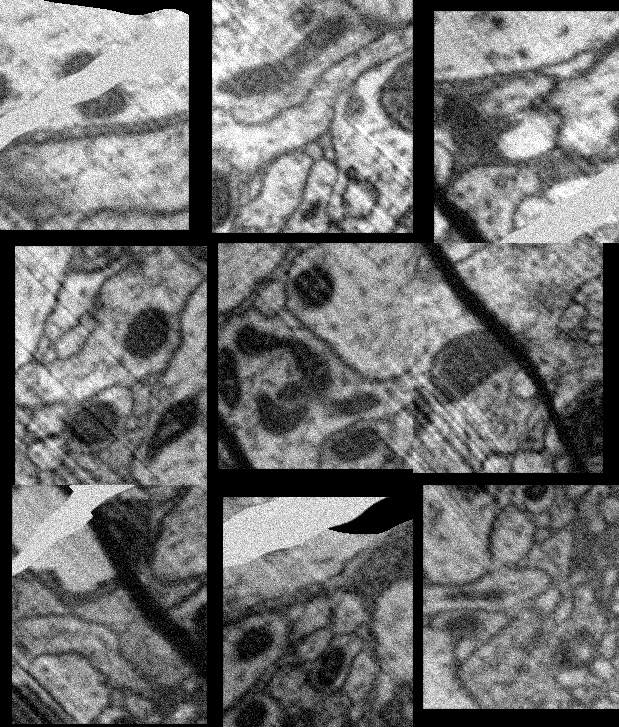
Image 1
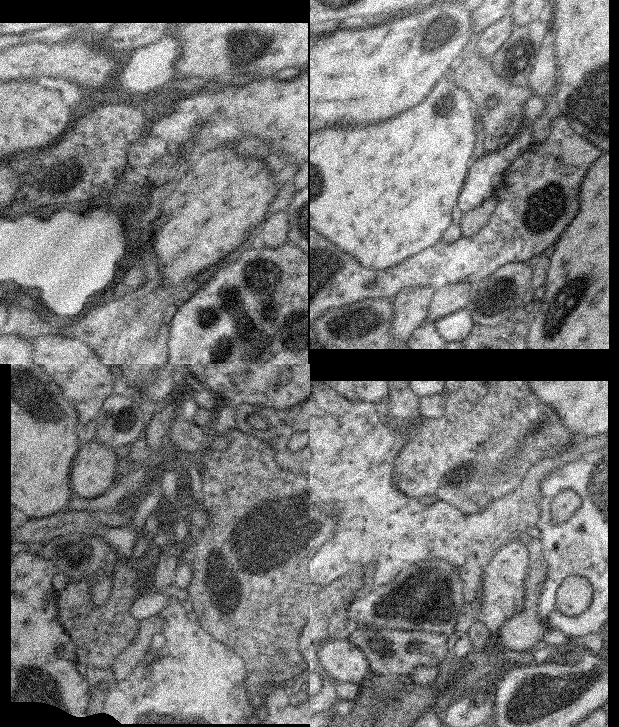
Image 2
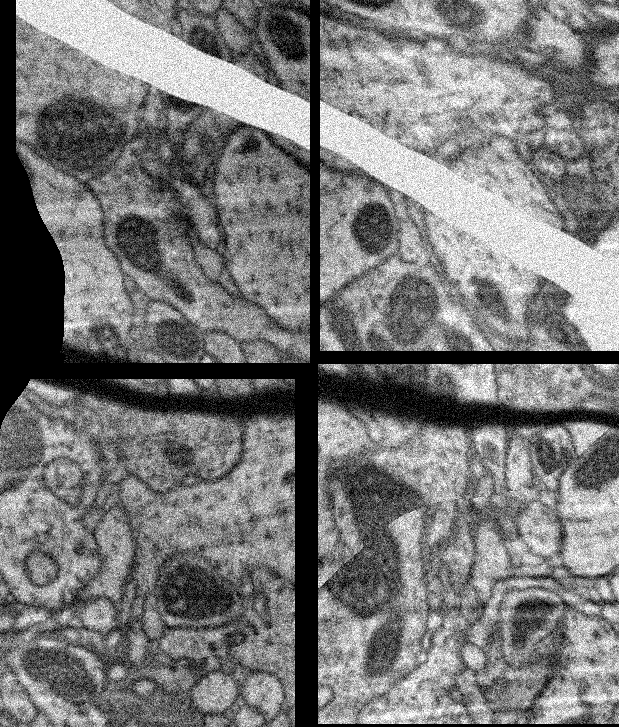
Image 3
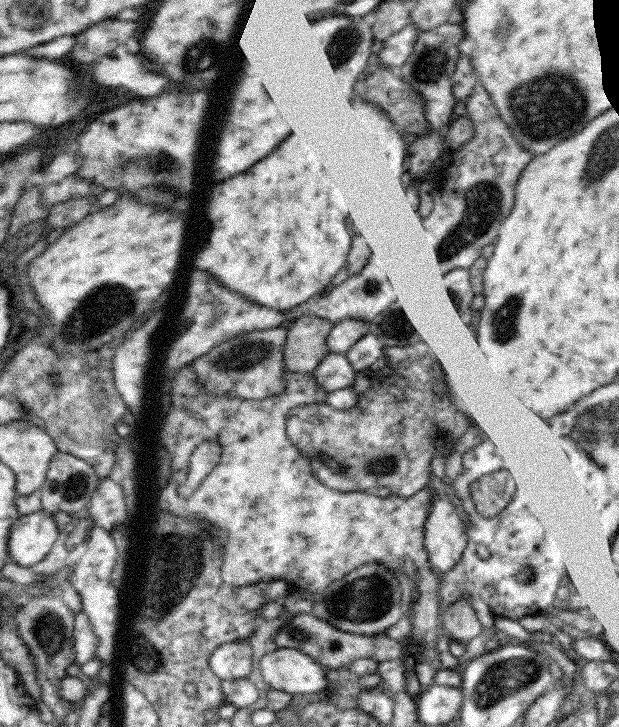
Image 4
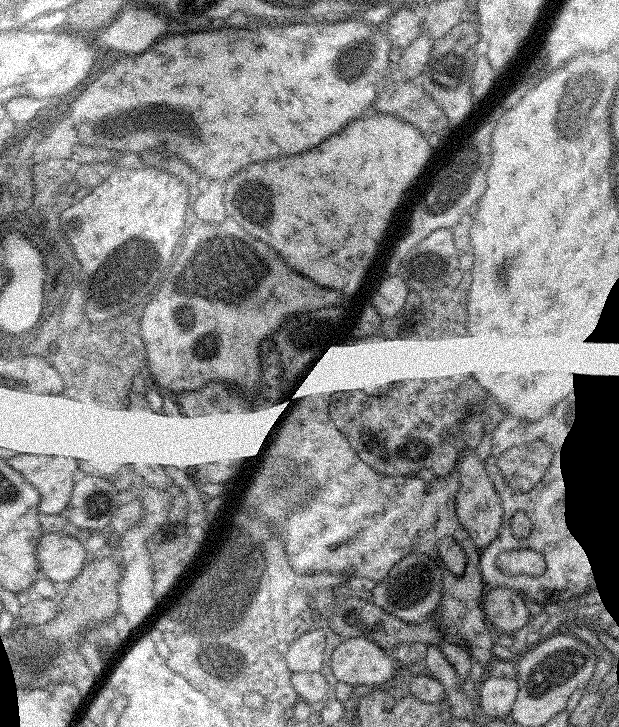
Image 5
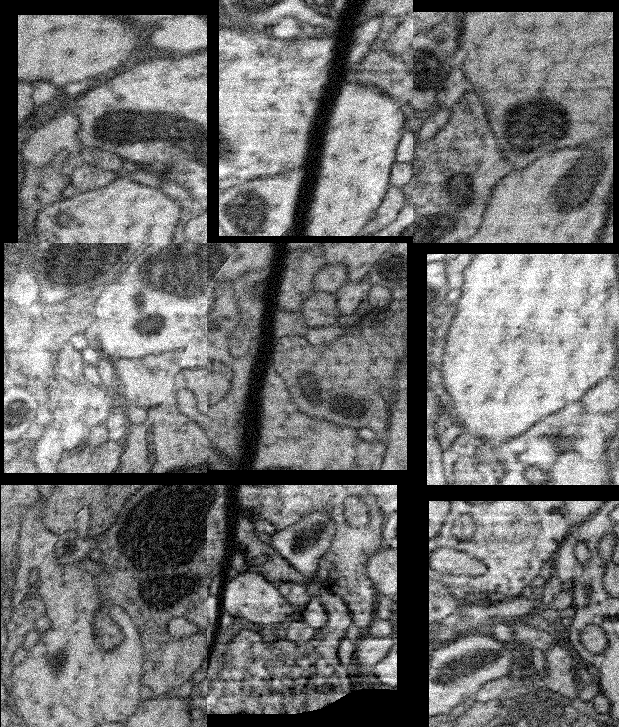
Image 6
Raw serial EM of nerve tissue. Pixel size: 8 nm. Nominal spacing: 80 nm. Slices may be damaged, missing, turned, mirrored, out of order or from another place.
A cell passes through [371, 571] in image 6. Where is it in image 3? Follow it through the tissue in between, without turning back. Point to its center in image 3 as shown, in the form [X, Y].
[100, 615]

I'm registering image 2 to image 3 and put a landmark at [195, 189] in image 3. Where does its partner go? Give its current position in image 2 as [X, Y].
[489, 153]

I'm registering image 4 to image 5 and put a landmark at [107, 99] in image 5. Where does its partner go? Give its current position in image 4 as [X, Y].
[106, 135]

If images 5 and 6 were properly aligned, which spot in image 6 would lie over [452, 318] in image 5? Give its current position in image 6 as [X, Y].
[436, 346]

